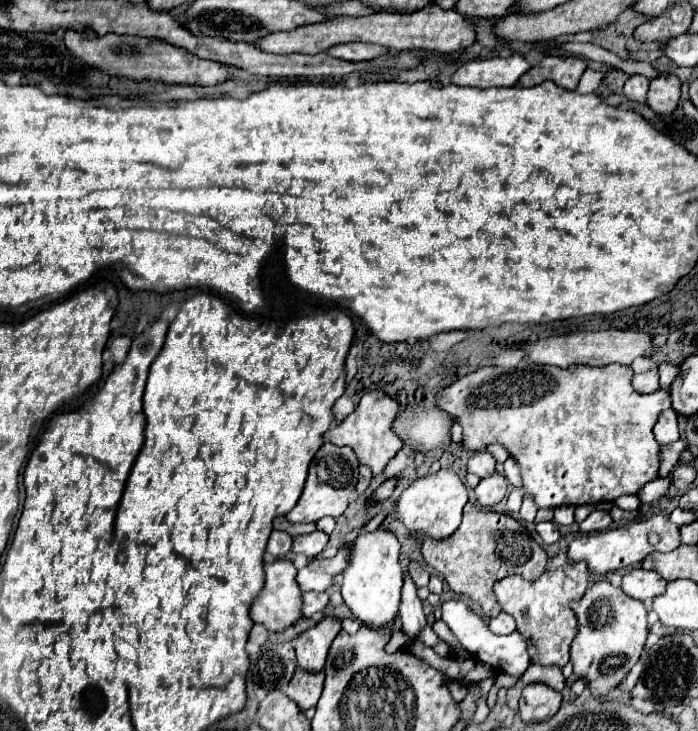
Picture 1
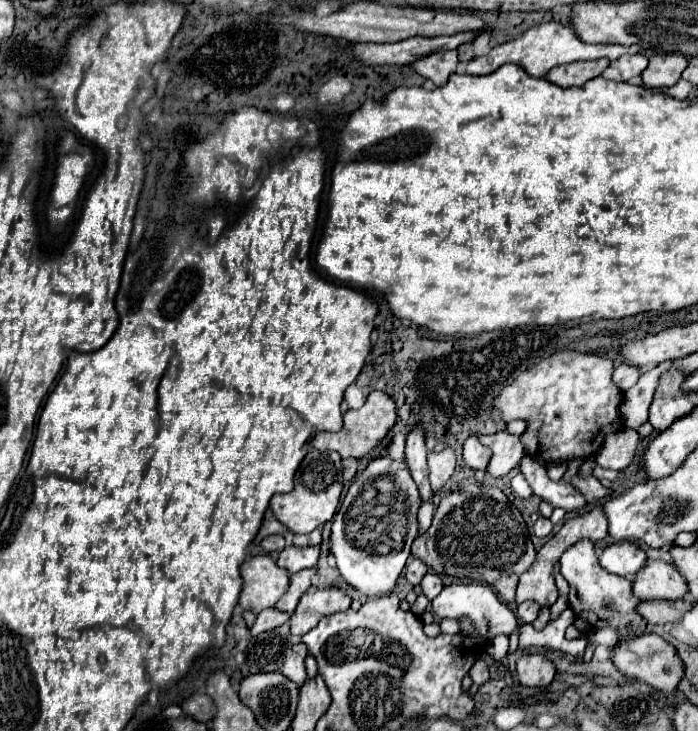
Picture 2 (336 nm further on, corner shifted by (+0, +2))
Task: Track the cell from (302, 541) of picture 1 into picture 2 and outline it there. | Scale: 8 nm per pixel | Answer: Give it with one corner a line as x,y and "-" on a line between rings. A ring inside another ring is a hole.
287,545
279,557
277,557
277,565
283,567
289,575
301,571
301,569
311,569
317,565
319,559
319,547
295,547
295,545

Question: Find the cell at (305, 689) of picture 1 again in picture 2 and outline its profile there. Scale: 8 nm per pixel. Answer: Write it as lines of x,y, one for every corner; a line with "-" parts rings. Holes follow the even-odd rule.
295,643
291,647
291,651
287,653
285,657
285,663
281,667
281,673
291,679
293,683
301,685
303,679
307,679
307,673
305,673
305,655
307,655
307,647
303,643

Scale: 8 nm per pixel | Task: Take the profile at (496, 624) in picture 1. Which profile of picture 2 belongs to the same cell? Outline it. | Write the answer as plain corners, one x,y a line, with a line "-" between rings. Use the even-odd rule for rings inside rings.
525,601
517,607
517,615
519,615
521,623
533,623
537,619
539,611
541,611
541,605
535,601

